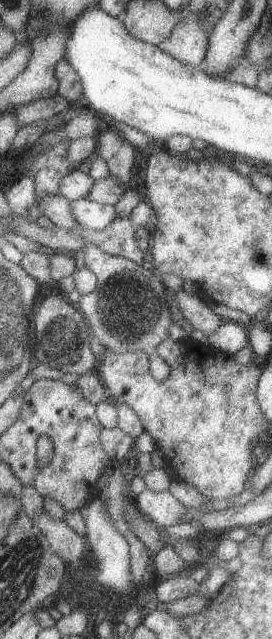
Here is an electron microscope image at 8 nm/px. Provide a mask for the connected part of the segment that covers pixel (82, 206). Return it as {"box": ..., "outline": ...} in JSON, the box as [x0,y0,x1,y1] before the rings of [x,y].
{"box":[71,197,116,230],"outline":[[[86,197],[71,201],[71,213],[82,227],[102,230],[115,221],[116,207]]]}

